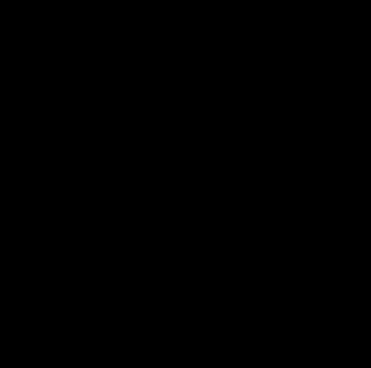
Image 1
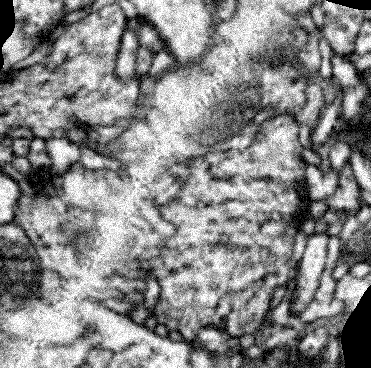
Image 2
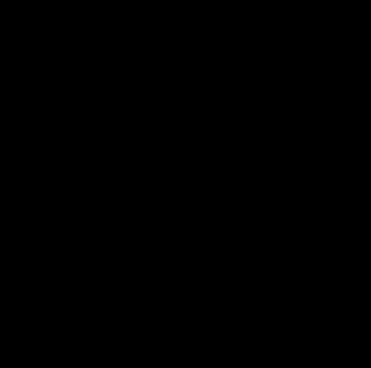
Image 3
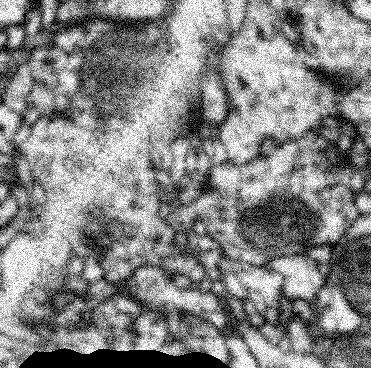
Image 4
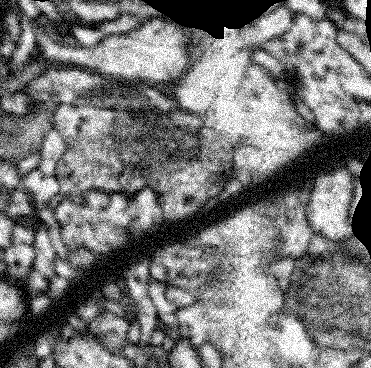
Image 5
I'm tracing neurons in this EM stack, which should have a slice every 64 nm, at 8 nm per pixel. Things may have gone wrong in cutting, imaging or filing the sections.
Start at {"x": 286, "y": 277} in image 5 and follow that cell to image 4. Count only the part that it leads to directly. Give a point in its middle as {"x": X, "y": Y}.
{"x": 322, "y": 255}

